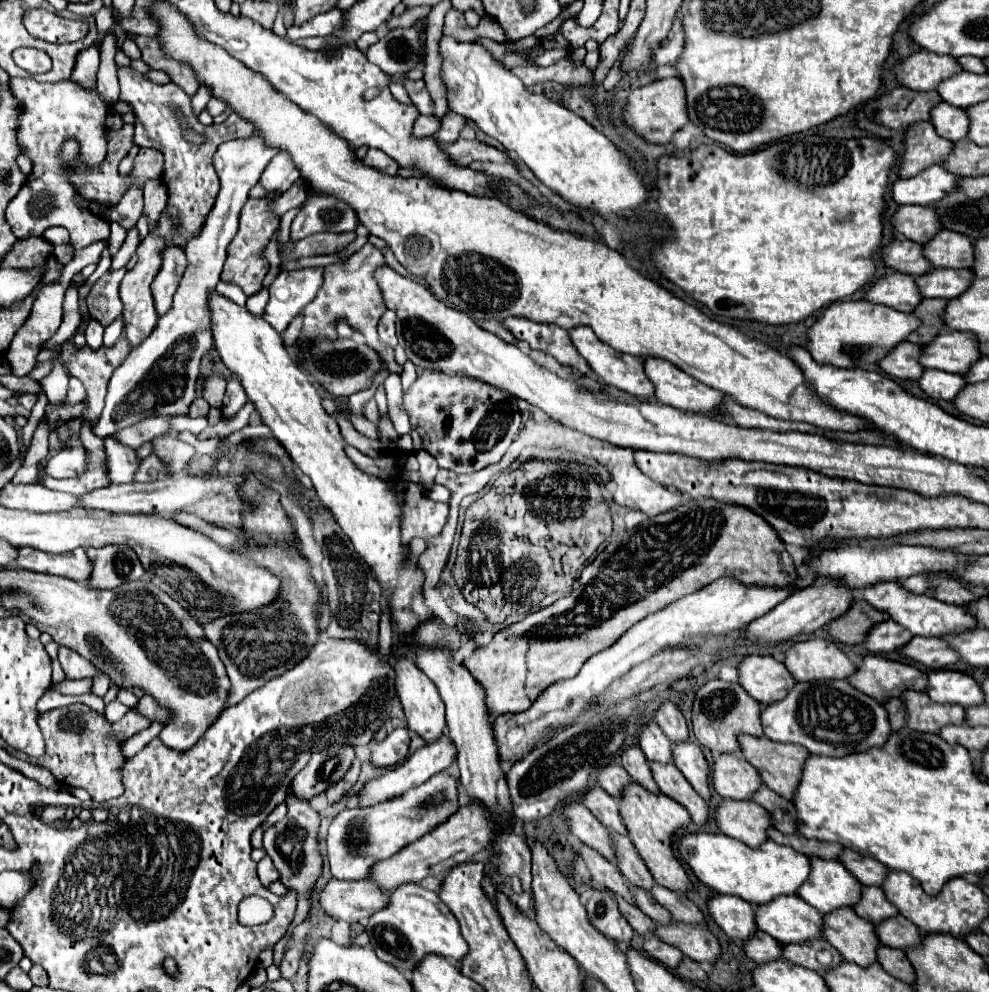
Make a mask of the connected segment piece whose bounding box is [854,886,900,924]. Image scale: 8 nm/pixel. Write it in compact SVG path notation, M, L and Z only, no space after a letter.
M864 886L862 888L862 900L854 906L856 914L864 920L878 924L878 920L886 920L886 916L898 916L900 912L894 910L894 906L882 896L882 890L876 886Z

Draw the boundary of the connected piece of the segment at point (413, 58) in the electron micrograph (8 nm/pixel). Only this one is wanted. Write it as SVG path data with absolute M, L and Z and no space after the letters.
M420 20L420 26L414 24L410 28L388 30L386 36L382 36L376 44L368 46L366 58L390 76L406 74L422 62L424 32L426 20Z

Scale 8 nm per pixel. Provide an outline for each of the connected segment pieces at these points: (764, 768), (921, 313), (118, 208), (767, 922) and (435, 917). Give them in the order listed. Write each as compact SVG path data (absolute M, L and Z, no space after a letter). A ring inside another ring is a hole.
M738 736L744 758L754 764L764 784L776 794L790 800L794 788L798 788L798 776L802 776L802 760L810 756L806 748L798 744L782 744L770 738Z
M940 298L922 300L922 304L918 304L918 308L914 310L914 314L922 320L922 326L912 332L908 340L916 344L930 344L930 340L934 340L934 336L938 336L938 332L944 328L942 312L946 310L946 304L948 302Z
M134 184L134 186L122 196L122 200L120 200L114 208L110 208L108 218L110 218L110 222L122 224L124 228L132 228L132 226L138 222L138 218L142 216L143 208L143 190Z
M778 896L778 900L756 908L756 924L762 932L770 934L782 944L800 944L806 940L822 938L824 916L816 908L810 908L810 904L806 904L800 896Z
M420 884L398 886L392 892L388 908L382 908L368 918L366 934L370 938L370 948L380 956L380 960L396 966L402 974L410 974L428 952L454 960L462 960L468 952L468 944L460 934L454 914L440 902L436 892L430 892Z

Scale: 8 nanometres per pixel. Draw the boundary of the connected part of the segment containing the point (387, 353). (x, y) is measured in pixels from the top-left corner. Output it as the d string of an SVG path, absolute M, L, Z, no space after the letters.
M364 244L362 250L354 252L350 258L338 262L338 264L330 264L324 268L324 284L322 288L318 290L316 298L302 310L304 312L304 326L302 326L302 336L306 340L312 340L312 338L320 338L320 336L328 336L330 340L338 338L336 336L336 330L334 330L334 324L338 318L346 318L348 324L352 328L358 328L364 338L366 338L366 344L370 348L374 348L376 352L380 352L380 356L386 360L390 372L402 372L402 366L398 366L394 362L394 350L380 344L378 342L378 336L376 336L376 324L378 324L378 318L384 314L386 310L386 304L382 300L382 294L380 294L380 288L372 276L374 268L378 268L378 264L384 264L384 256L378 248L370 246L370 244Z

